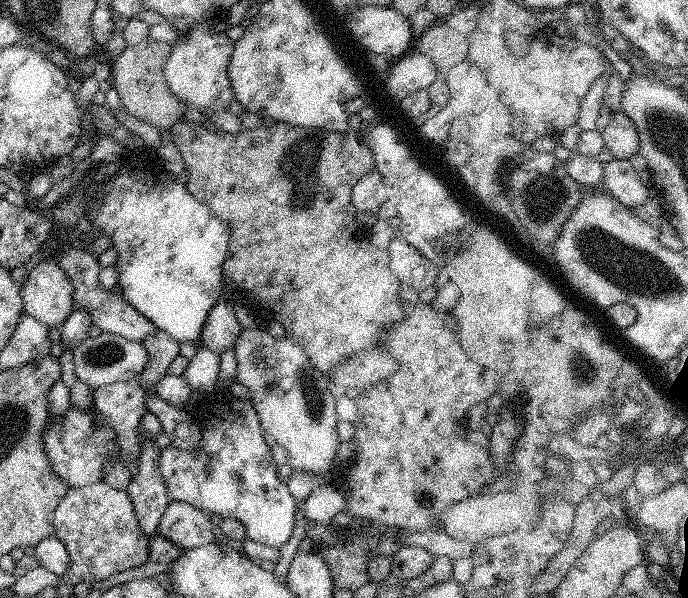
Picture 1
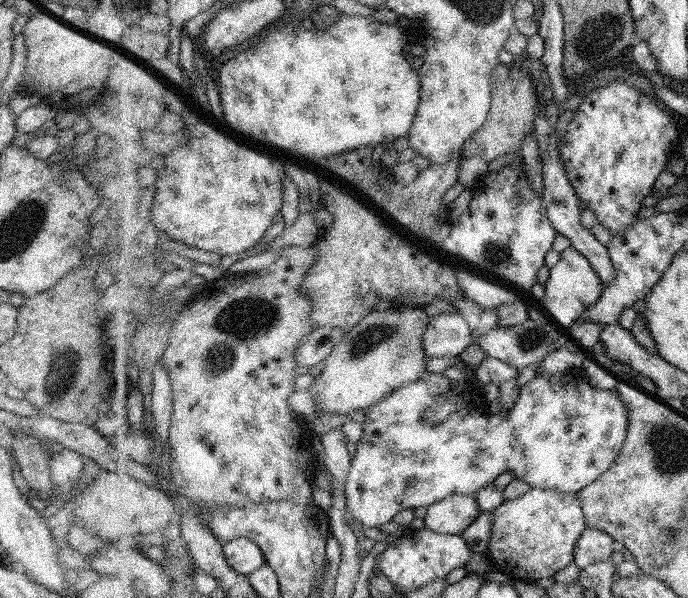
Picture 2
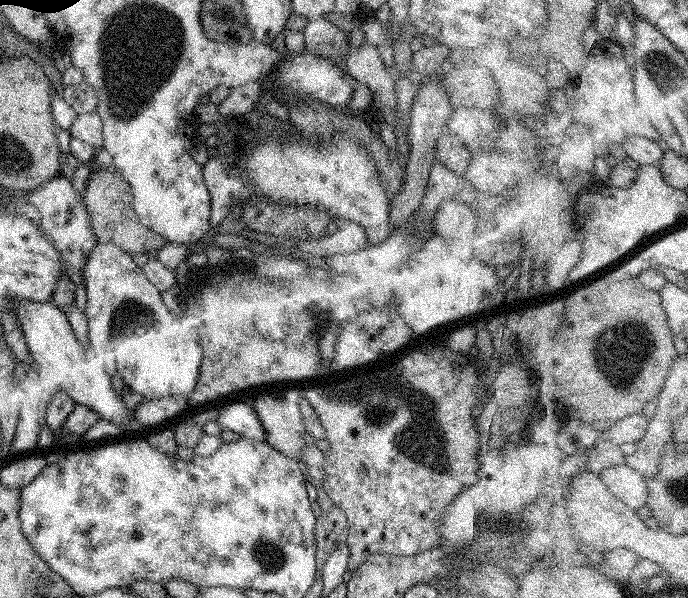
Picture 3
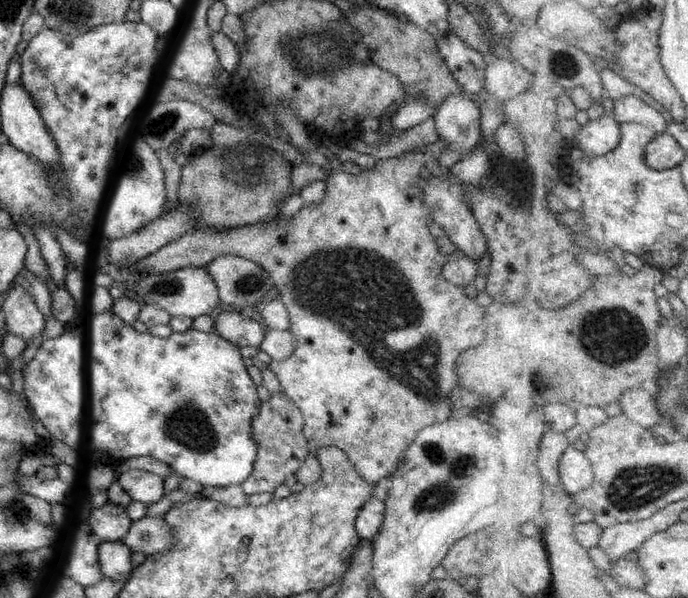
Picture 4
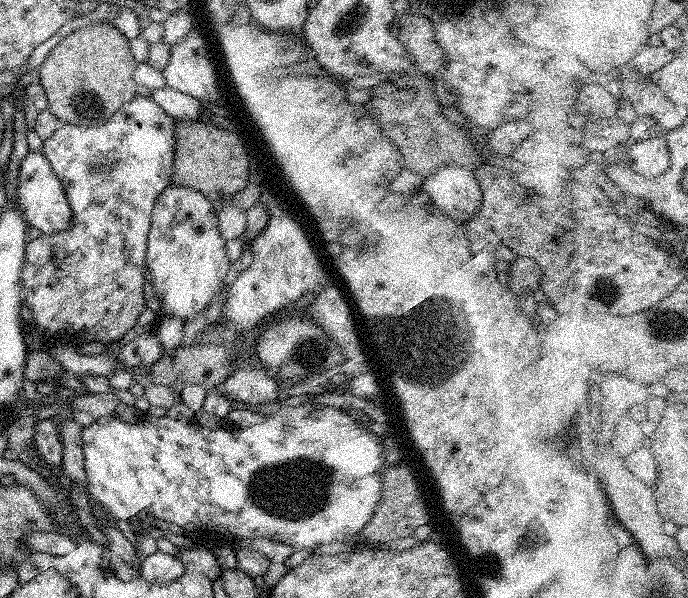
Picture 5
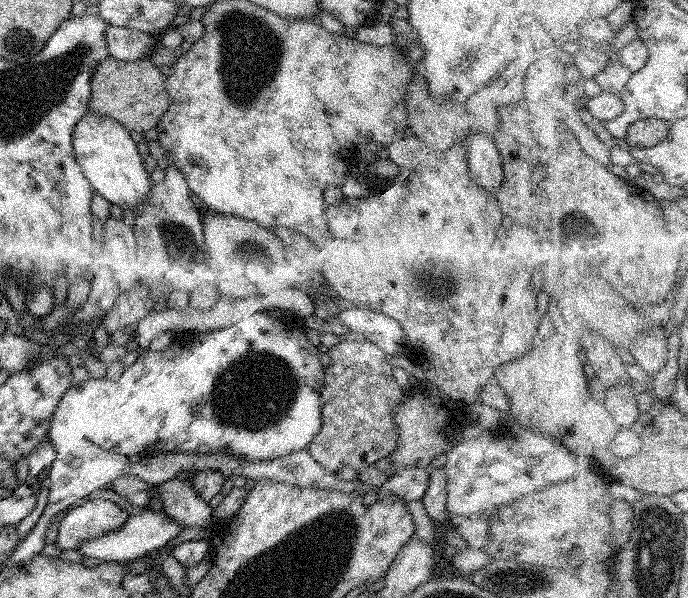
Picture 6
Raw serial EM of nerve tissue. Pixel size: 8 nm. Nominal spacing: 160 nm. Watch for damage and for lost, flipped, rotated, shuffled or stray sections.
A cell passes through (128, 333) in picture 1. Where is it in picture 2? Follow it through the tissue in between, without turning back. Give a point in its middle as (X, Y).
(573, 289)

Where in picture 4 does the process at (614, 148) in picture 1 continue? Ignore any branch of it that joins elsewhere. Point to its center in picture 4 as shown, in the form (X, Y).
(664, 152)

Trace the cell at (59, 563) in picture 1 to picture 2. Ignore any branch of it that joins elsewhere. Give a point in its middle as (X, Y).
(594, 546)

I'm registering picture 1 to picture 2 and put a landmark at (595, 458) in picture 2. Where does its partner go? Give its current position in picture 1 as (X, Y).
(47, 463)

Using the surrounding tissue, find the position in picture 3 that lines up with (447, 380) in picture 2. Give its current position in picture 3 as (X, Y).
(235, 456)

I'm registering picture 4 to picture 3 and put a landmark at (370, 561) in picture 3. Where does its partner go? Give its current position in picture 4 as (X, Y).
(330, 474)

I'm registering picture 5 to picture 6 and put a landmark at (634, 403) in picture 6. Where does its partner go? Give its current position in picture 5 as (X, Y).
(643, 409)

